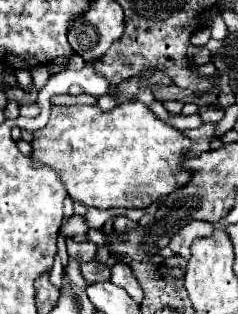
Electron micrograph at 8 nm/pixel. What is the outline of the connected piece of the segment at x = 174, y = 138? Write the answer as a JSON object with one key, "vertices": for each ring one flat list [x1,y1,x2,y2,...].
{"vertices":[[140,100,120,104,108,112,98,106,52,106,50,122,34,132,34,154,32,158,40,164,54,168,70,198,94,206,94,208,146,208,158,198,172,194,178,188,184,188,194,172,184,168,182,162,190,150,190,140,180,130,162,122,150,106]]}

